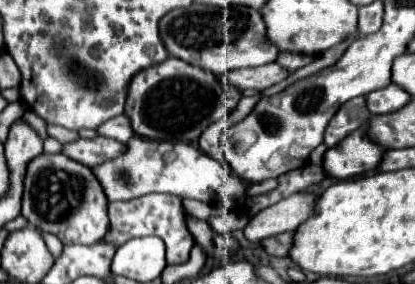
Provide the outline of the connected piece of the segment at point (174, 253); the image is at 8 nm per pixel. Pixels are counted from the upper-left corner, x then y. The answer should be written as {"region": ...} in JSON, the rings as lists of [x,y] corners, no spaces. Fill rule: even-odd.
{"region":[[[148,194],[134,198],[130,202],[110,202],[110,230],[106,234],[106,242],[114,242],[116,246],[128,242],[134,236],[158,236],[166,244],[166,262],[168,264],[184,264],[190,256],[190,248],[194,244],[192,234],[186,228],[186,212],[182,208],[180,198],[170,194]]]}

